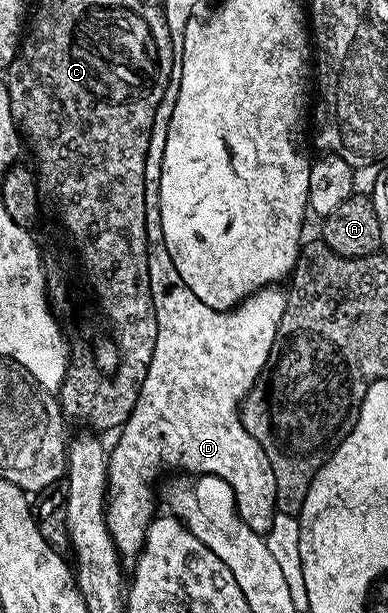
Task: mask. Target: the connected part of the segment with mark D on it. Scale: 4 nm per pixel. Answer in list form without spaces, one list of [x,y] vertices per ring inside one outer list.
[[[171,77],[168,81],[168,89],[164,89],[164,97],[160,97],[160,105],[156,109],[156,117],[152,125],[152,133],[148,141],[148,153],[144,161],[144,205],[146,206],[146,238],[148,240],[148,250],[150,253],[150,288],[152,289],[152,301],[154,302],[154,316],[156,317],[156,349],[152,349],[152,361],[148,365],[148,373],[142,382],[142,388],[138,394],[136,405],[132,409],[132,413],[126,418],[120,430],[117,432],[118,440],[114,443],[114,448],[111,446],[108,451],[106,460],[106,485],[108,494],[106,496],[106,524],[108,525],[108,533],[114,542],[114,548],[117,549],[119,556],[123,560],[133,561],[137,559],[139,553],[142,552],[142,543],[146,540],[146,530],[152,518],[150,510],[154,507],[154,499],[150,496],[150,482],[153,481],[154,475],[158,475],[161,471],[166,471],[169,467],[179,467],[182,471],[191,471],[191,476],[197,477],[200,475],[215,475],[224,481],[228,481],[228,485],[234,494],[234,500],[238,506],[238,516],[248,525],[248,529],[252,529],[257,535],[265,536],[266,531],[270,531],[274,527],[274,519],[276,520],[276,477],[272,477],[272,465],[268,461],[268,457],[264,453],[264,449],[260,445],[260,441],[256,441],[256,437],[252,433],[248,433],[248,429],[244,429],[242,424],[242,416],[240,408],[242,399],[248,392],[254,388],[255,381],[260,377],[260,373],[266,368],[266,362],[270,356],[270,350],[274,344],[274,338],[278,332],[280,325],[280,317],[286,308],[286,291],[281,286],[271,285],[264,287],[260,291],[254,292],[249,299],[243,299],[237,307],[228,311],[217,311],[208,305],[204,305],[204,301],[200,301],[200,297],[196,297],[196,293],[192,293],[192,289],[188,289],[188,285],[184,285],[184,281],[180,277],[180,273],[176,273],[176,269],[172,265],[172,261],[168,257],[168,249],[164,245],[164,233],[162,228],[158,226],[158,206],[160,205],[160,180],[162,180],[162,162],[164,161],[164,141],[168,133],[168,121],[172,117],[172,111],[176,105],[176,93],[180,89],[180,81],[176,77]]]

